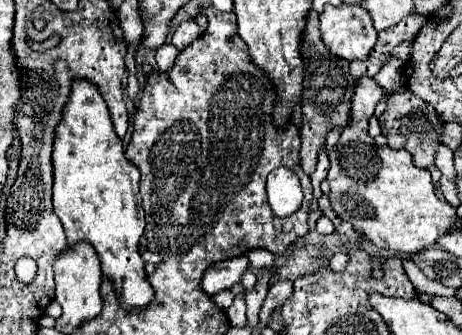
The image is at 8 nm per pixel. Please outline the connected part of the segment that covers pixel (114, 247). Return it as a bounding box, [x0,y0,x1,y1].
[52,78,154,310]

